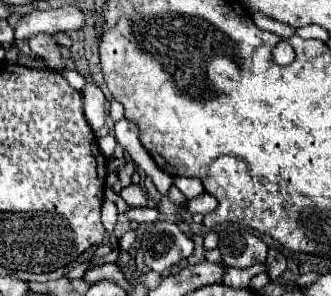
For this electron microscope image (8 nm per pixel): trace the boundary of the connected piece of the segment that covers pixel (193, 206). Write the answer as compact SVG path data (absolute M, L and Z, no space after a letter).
M202 193L202 195L198 195L196 199L192 199L192 201L188 201L188 209L190 209L190 213L210 213L210 211L214 211L216 209L216 199L212 197L212 195L208 195L208 193Z

